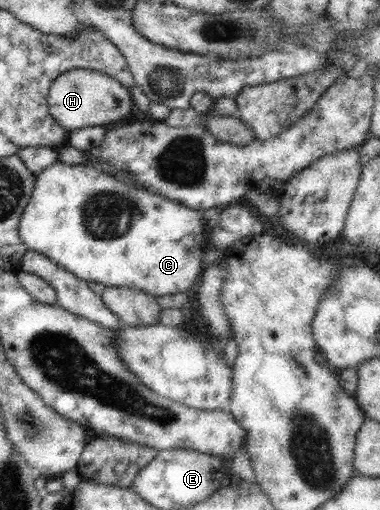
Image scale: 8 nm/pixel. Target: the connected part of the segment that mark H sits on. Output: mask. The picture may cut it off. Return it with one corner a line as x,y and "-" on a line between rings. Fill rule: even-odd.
72,69
52,81
47,96
49,113
68,132
82,127
105,125
136,120
131,91
115,78
92,69

